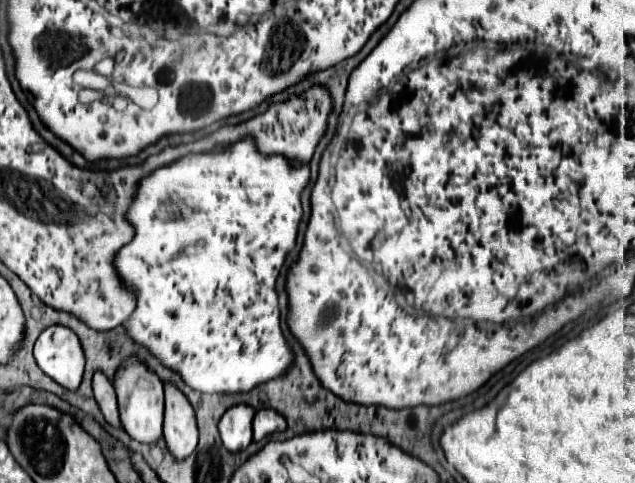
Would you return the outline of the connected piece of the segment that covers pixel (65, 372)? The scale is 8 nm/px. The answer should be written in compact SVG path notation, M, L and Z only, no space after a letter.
M47 326L35 342L35 360L39 368L55 382L77 390L85 370L85 356L77 334L67 326Z

